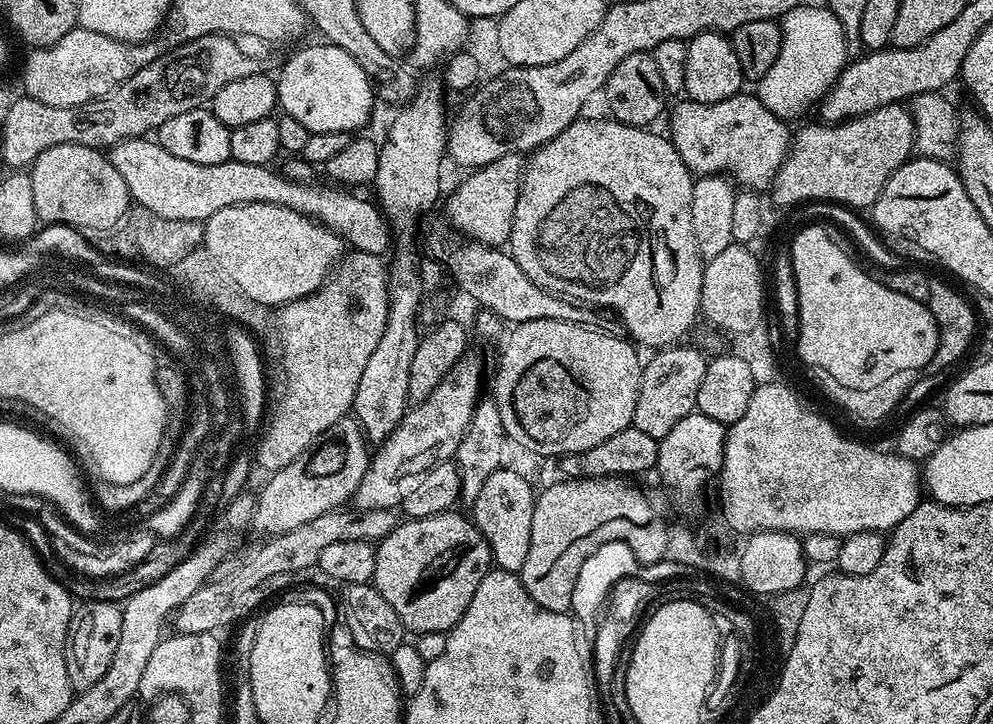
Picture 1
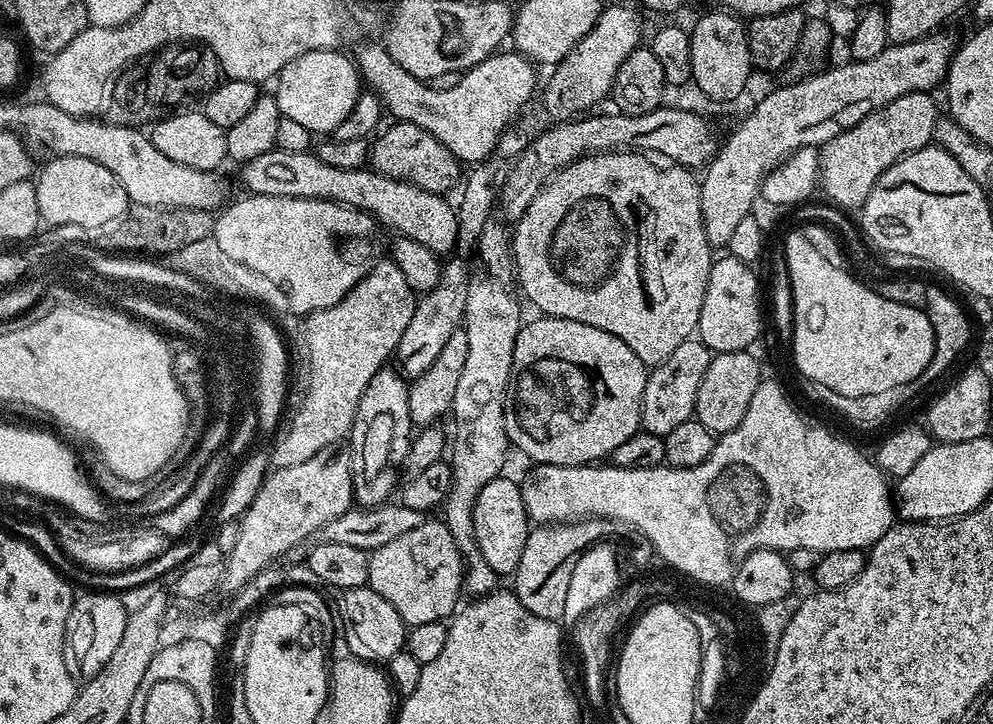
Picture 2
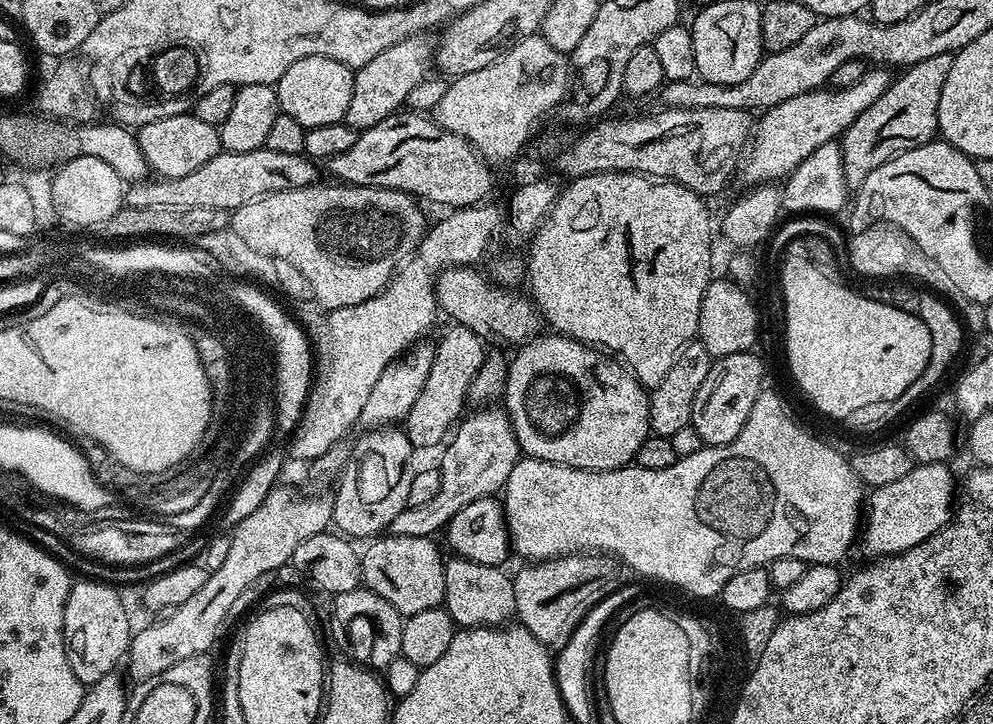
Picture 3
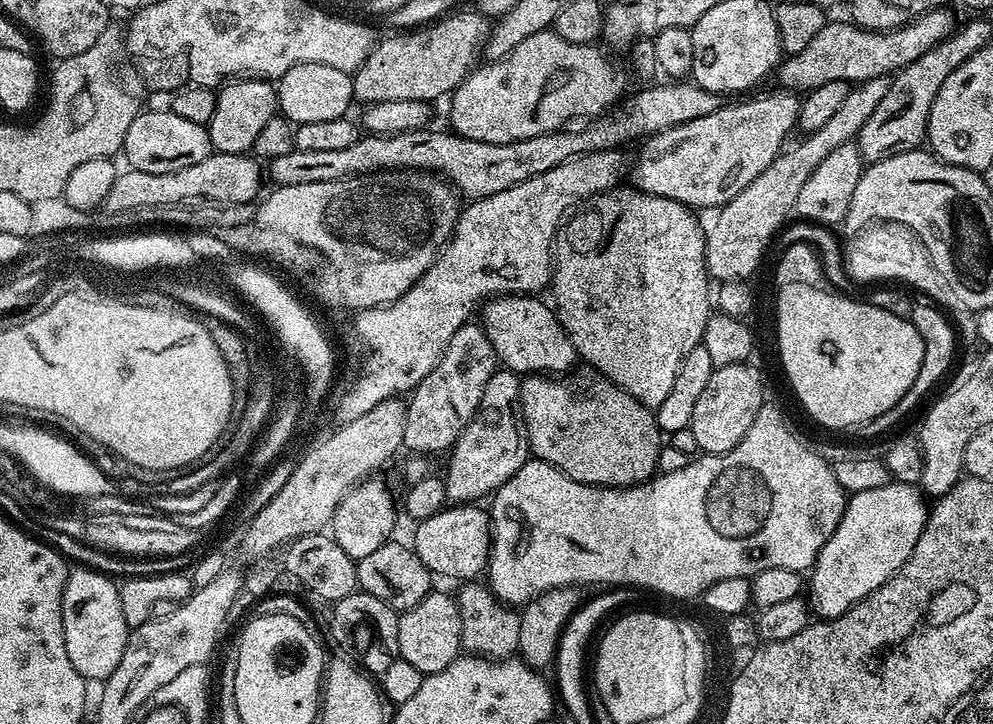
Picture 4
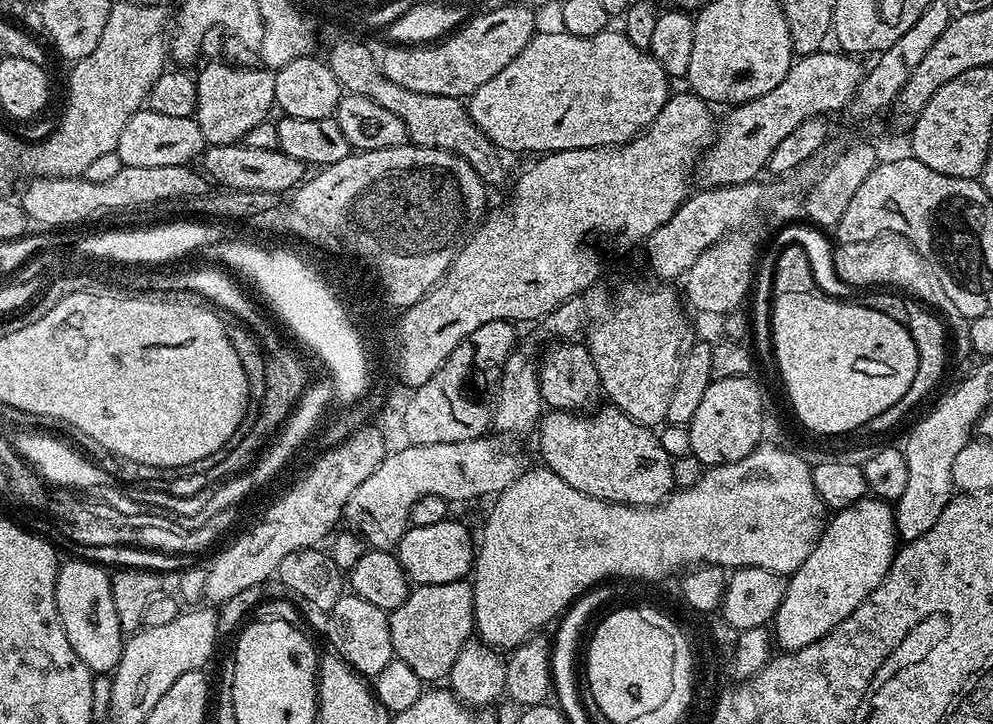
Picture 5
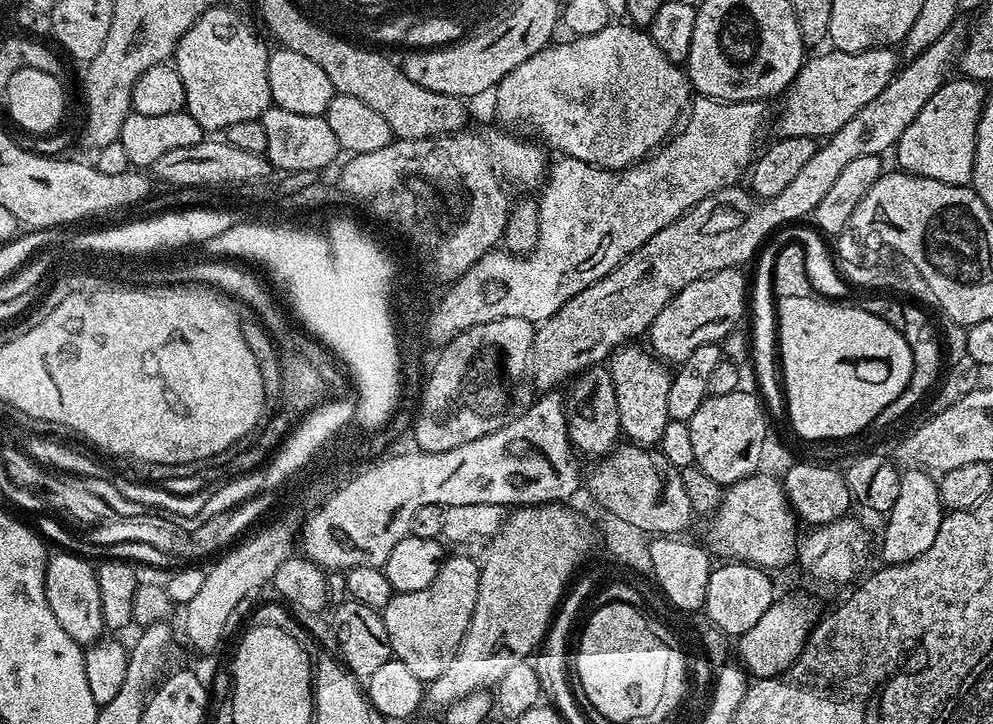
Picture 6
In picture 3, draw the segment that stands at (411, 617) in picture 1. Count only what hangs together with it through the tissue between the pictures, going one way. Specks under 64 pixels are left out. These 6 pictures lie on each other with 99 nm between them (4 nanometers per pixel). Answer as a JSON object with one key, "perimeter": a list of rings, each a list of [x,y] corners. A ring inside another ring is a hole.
{"perimeter":[[[381,535],[373,539],[368,549],[363,549],[360,575],[363,587],[374,594],[386,598],[394,610],[407,618],[422,614],[422,610],[439,608],[444,603],[445,557],[440,557],[440,548],[435,539],[402,538],[401,536]]]}

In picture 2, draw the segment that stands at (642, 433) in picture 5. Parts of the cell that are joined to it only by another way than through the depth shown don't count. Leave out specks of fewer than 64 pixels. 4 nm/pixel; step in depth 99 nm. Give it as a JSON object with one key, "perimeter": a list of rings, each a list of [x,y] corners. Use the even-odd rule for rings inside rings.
{"perimeter":[[[541,315],[521,327],[514,342],[508,396],[505,398],[505,430],[511,447],[521,448],[536,464],[578,466],[600,462],[626,438],[641,431],[642,390],[646,390],[649,369],[614,334],[557,316]]]}

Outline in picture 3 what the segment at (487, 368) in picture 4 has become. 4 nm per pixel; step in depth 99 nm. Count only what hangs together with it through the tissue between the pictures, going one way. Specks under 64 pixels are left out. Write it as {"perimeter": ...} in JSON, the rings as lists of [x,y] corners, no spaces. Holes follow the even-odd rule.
{"perimeter":[[[457,323],[448,327],[452,328],[445,330],[440,341],[435,341],[433,365],[430,367],[422,394],[415,399],[414,406],[411,406],[408,416],[402,421],[402,429],[416,450],[445,443],[446,437],[465,415],[464,404],[469,403],[468,391],[478,370],[482,370],[486,357],[486,341],[474,334],[474,330]]]}

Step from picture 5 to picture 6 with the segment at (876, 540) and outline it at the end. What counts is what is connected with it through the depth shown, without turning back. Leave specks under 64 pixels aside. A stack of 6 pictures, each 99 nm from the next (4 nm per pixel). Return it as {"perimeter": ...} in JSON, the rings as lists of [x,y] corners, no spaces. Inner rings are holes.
{"perimeter":[[[784,596],[773,599],[770,610],[758,618],[755,626],[750,626],[746,634],[738,637],[740,644],[739,663],[756,680],[765,680],[771,676],[781,676],[793,662],[800,657],[809,635],[817,623],[816,604],[804,596]]]}

